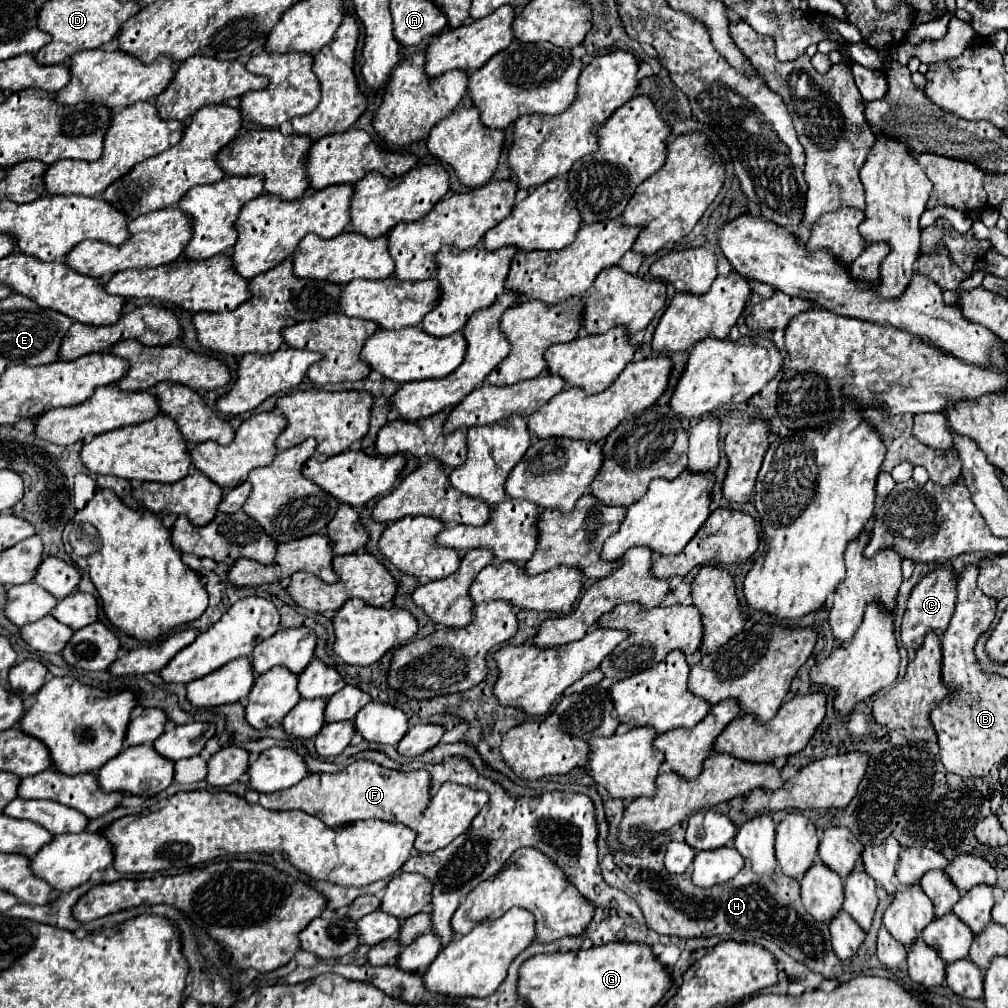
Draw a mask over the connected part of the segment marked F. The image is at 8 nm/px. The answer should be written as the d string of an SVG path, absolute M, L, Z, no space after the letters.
M358 759L348 769L338 773L312 773L290 789L276 793L258 793L248 789L246 801L260 803L266 809L302 809L320 817L328 827L340 827L360 819L382 819L392 823L404 823L416 831L420 819L424 819L431 799L430 774L425 769L396 771L386 769L370 759Z

